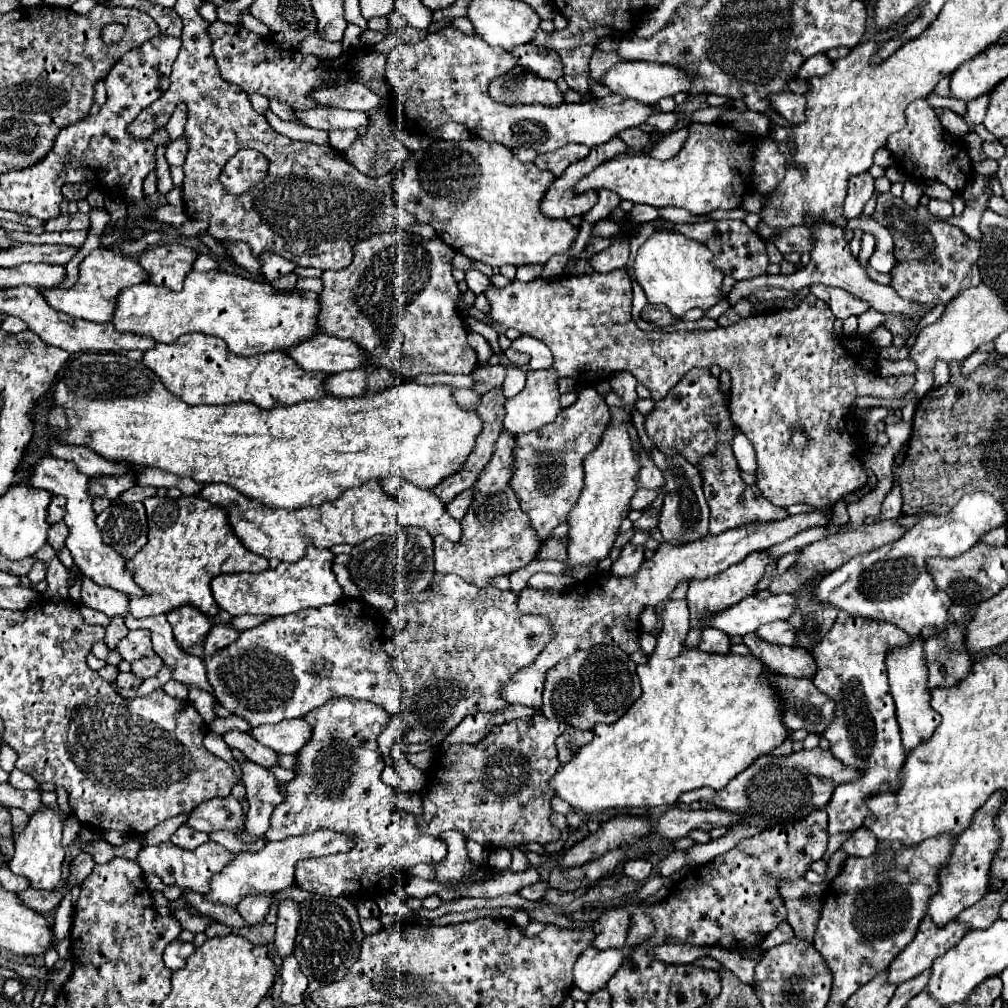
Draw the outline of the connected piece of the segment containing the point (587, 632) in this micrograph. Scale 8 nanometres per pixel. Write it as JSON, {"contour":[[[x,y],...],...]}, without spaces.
{"contour":[[[821,511],[791,515],[781,521],[769,521],[769,523],[757,521],[757,523],[741,525],[737,529],[729,529],[719,535],[705,535],[701,541],[695,541],[683,547],[661,543],[655,555],[651,559],[645,559],[641,569],[631,577],[615,577],[611,573],[599,573],[599,585],[573,585],[569,591],[561,591],[559,595],[525,587],[519,593],[519,611],[549,617],[549,621],[553,623],[555,635],[549,641],[549,645],[539,653],[535,663],[521,669],[509,681],[509,685],[505,685],[501,695],[509,703],[527,705],[539,711],[543,705],[541,695],[543,695],[547,669],[551,669],[565,657],[573,655],[581,647],[589,649],[599,643],[621,647],[627,655],[635,653],[639,649],[639,635],[641,635],[639,615],[643,613],[645,607],[657,607],[659,603],[663,603],[681,581],[713,577],[725,571],[727,567],[743,561],[753,551],[765,551],[805,529],[821,527],[827,523],[829,519]]]}

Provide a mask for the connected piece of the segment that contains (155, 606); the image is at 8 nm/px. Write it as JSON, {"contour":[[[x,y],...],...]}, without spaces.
{"contour":[[[151,497],[145,499],[145,507],[151,509],[151,513],[147,513],[147,545],[131,561],[127,561],[135,583],[147,593],[147,597],[131,597],[129,609],[137,619],[169,613],[171,609],[187,603],[213,617],[219,613],[209,587],[213,577],[241,571],[263,573],[269,567],[265,557],[245,549],[233,535],[225,507],[211,505],[201,497]]]}

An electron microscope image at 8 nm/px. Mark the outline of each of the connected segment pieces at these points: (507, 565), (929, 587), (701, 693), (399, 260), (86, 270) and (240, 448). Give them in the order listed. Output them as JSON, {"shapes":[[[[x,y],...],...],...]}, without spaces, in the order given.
{"shapes":[[[[509,431],[501,433],[489,465],[473,485],[475,497],[461,523],[461,541],[451,543],[445,537],[433,539],[437,573],[455,573],[471,585],[487,587],[491,577],[509,575],[511,571],[533,561],[537,547],[541,547],[541,541],[533,533],[533,529],[529,529],[529,517],[521,511],[513,489],[509,489],[509,477],[513,475],[513,441],[515,435],[511,435]]],[[[971,493],[963,497],[949,515],[927,515],[899,541],[861,553],[843,563],[839,569],[823,577],[823,581],[815,587],[815,595],[819,601],[831,603],[839,611],[893,623],[911,637],[921,633],[925,625],[933,625],[941,631],[945,629],[947,609],[953,601],[945,591],[937,589],[927,571],[927,559],[957,557],[971,549],[983,533],[1005,525],[1005,521],[1007,511],[993,497],[989,497],[989,493]]],[[[669,601],[661,613],[663,629],[649,661],[637,667],[643,695],[631,709],[611,725],[595,725],[595,737],[589,745],[563,765],[553,777],[555,793],[571,807],[587,815],[623,807],[657,807],[673,805],[683,791],[713,787],[723,789],[737,773],[751,765],[759,755],[779,747],[789,731],[783,725],[781,697],[769,681],[769,669],[753,655],[711,655],[685,647],[689,631],[687,601]]],[[[381,233],[365,241],[359,241],[353,249],[353,261],[341,271],[323,271],[321,281],[325,285],[321,293],[321,313],[319,327],[323,333],[353,339],[359,347],[371,355],[369,365],[393,365],[393,359],[399,357],[399,373],[414,378],[419,373],[470,374],[477,365],[477,355],[467,345],[467,329],[461,315],[455,309],[455,299],[461,295],[457,281],[451,275],[453,269],[453,251],[439,237],[423,239],[411,233]]],[[[99,247],[91,251],[83,263],[79,265],[79,281],[71,289],[43,289],[41,293],[49,301],[49,305],[69,317],[79,317],[87,321],[97,321],[97,323],[109,323],[113,319],[117,295],[121,289],[145,283],[149,279],[147,271],[139,265],[135,257],[125,257],[117,255],[105,247]]],[[[85,353],[85,355],[79,355],[77,359],[73,359],[67,365],[67,369],[63,371],[63,379],[59,379],[55,393],[53,393],[53,399],[55,399],[55,405],[65,405],[67,421],[69,421],[69,433],[63,433],[61,441],[69,441],[71,445],[91,447],[95,453],[99,453],[101,457],[105,457],[109,461],[127,461],[127,463],[137,463],[137,465],[145,465],[145,467],[155,467],[155,469],[163,469],[163,471],[169,471],[175,475],[193,477],[195,481],[201,481],[201,483],[227,483],[227,485],[235,487],[237,491],[241,491],[249,499],[255,499],[267,507],[281,507],[281,509],[317,507],[323,501],[335,501],[347,489],[361,487],[369,479],[403,477],[421,489],[433,489],[443,479],[457,473],[463,467],[465,459],[469,457],[469,451],[473,451],[473,447],[475,447],[477,435],[483,429],[483,421],[477,413],[473,413],[469,409],[461,409],[457,405],[457,401],[453,397],[453,389],[449,385],[421,385],[415,381],[403,381],[403,383],[395,385],[393,389],[385,389],[381,393],[365,395],[365,397],[339,399],[339,397],[325,395],[317,401],[301,401],[301,403],[283,405],[283,407],[275,405],[273,409],[261,409],[253,403],[235,403],[235,405],[225,405],[225,407],[223,405],[217,405],[217,407],[187,405],[183,399],[179,399],[171,391],[167,391],[167,387],[161,383],[161,379],[151,369],[147,369],[143,363],[129,361],[121,353]]]]}

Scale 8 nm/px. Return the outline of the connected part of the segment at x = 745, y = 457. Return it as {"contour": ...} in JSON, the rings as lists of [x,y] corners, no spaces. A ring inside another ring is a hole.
{"contour":[[[735,431],[733,453],[735,453],[735,459],[737,459],[737,463],[739,463],[739,469],[755,475],[755,471],[757,471],[757,461],[755,461],[753,445],[751,445],[751,441],[749,441],[745,435],[741,435],[739,431]]]}

